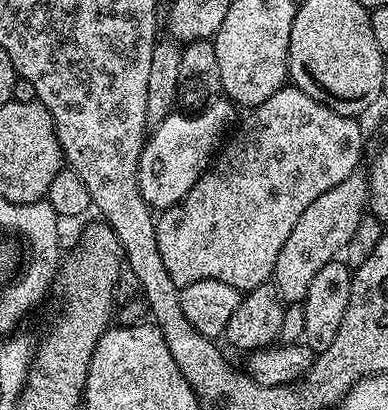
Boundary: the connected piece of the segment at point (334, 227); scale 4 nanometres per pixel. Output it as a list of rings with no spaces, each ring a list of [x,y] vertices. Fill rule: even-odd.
[[[357,172],[346,176],[342,184],[334,184],[330,192],[322,192],[306,212],[294,224],[290,236],[286,236],[286,244],[282,244],[282,252],[278,252],[278,260],[274,264],[271,281],[274,283],[280,301],[285,304],[303,303],[306,292],[310,288],[310,280],[318,276],[318,271],[326,268],[326,264],[337,261],[338,255],[350,244],[350,236],[358,228],[358,220],[362,220],[368,210],[368,180],[363,173]]]

